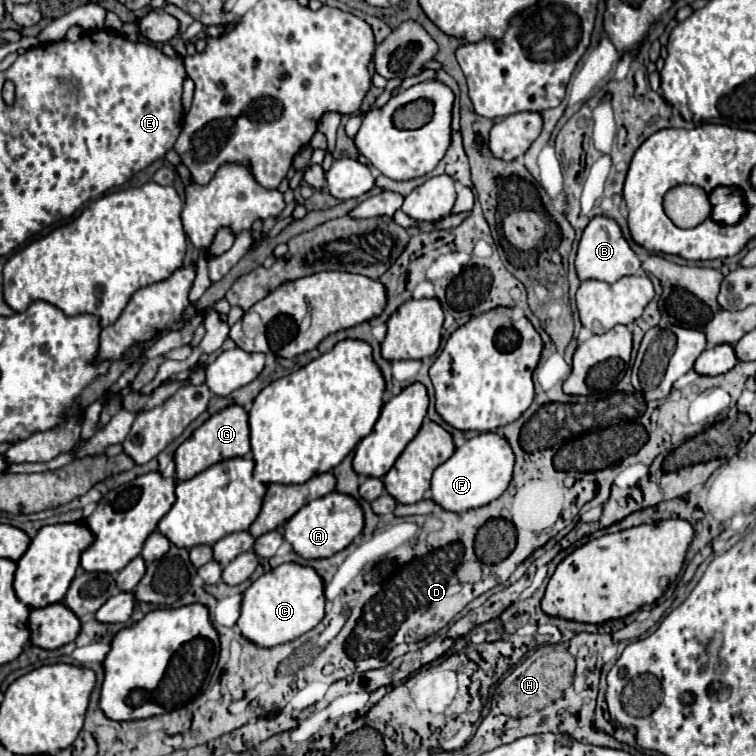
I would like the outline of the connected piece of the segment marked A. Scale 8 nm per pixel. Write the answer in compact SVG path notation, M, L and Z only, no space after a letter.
M329 493L301 507L283 529L283 539L303 559L323 559L345 549L363 531L363 511L357 501L343 493Z

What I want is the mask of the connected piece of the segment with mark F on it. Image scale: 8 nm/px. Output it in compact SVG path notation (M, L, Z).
M479 433L435 469L431 477L431 499L453 513L483 507L507 489L513 475L513 463L515 455L505 439L495 433Z

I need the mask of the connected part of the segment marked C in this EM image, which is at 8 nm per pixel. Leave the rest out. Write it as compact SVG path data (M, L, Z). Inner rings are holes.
M283 563L269 573L255 579L245 591L241 601L241 617L237 619L239 633L259 645L275 647L289 643L303 633L311 631L325 615L325 595L323 581L311 567L301 567L297 563Z

